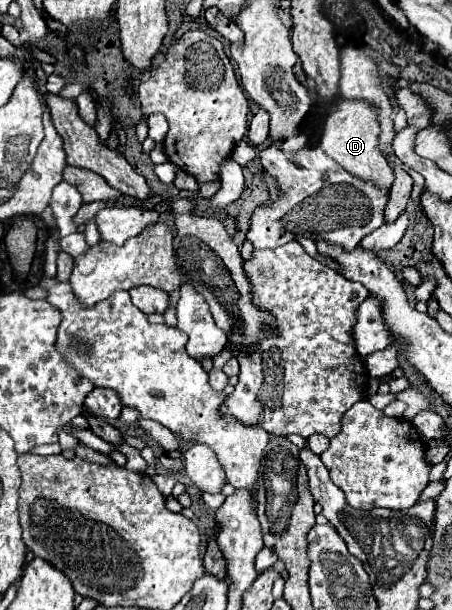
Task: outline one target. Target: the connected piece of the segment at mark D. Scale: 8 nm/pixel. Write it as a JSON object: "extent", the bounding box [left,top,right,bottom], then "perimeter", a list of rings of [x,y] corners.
{"extent":[319,99,395,187],"perimeter":[[[341,99],[333,113],[325,119],[319,147],[337,163],[341,163],[349,173],[359,175],[361,179],[369,179],[377,183],[379,187],[391,187],[395,181],[395,173],[387,157],[379,149],[379,119],[377,119],[377,107],[367,101],[357,99]]]}

